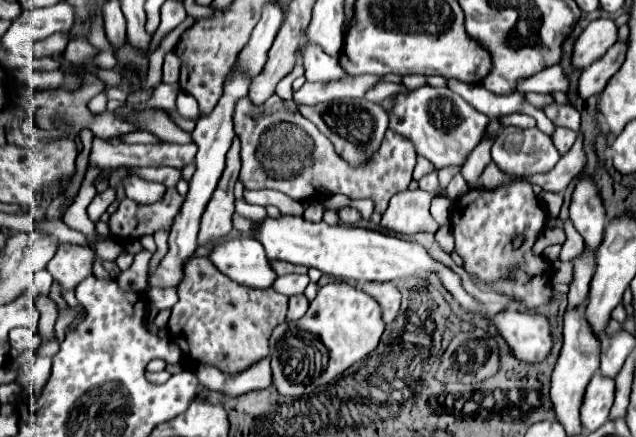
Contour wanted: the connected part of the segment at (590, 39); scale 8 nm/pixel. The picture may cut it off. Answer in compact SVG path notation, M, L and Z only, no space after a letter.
M602 17L592 21L574 43L572 67L586 69L596 59L600 59L616 43L616 33L618 33L618 27L614 25L612 19Z

